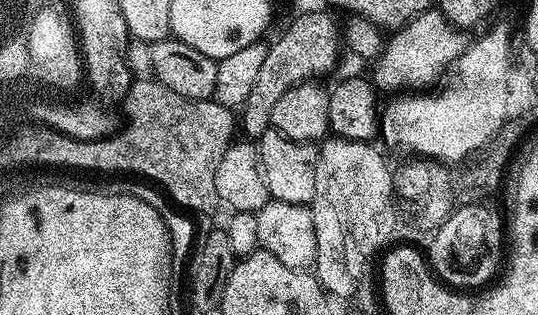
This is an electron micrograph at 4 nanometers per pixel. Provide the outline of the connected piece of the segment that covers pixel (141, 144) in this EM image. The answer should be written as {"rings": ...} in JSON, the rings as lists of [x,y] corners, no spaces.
{"rings":[[[154,79],[132,80],[130,89],[121,101],[121,107],[127,122],[120,133],[112,132],[94,141],[79,141],[57,133],[54,129],[32,133],[29,137],[29,156],[42,161],[53,161],[61,168],[94,166],[94,171],[99,171],[102,175],[140,173],[143,176],[140,178],[157,183],[158,188],[176,206],[192,214],[211,213],[215,208],[220,208],[215,176],[221,155],[225,155],[236,136],[236,114],[216,99],[185,99],[185,95],[169,91],[169,87]]]}

